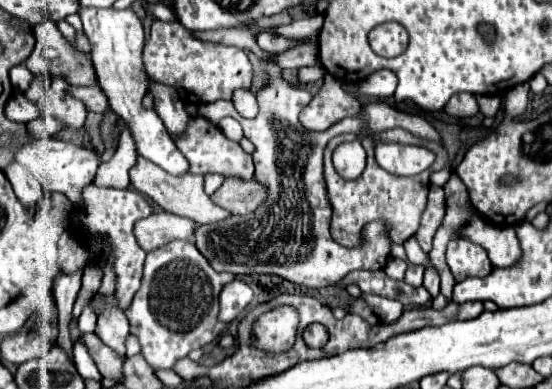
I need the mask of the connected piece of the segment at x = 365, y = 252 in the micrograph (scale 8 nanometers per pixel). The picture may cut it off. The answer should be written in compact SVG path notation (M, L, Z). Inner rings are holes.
M277 78L265 80L263 88L257 92L259 114L253 120L240 116L231 101L218 100L199 106L199 116L211 124L217 124L217 120L225 116L239 120L245 138L255 146L255 176L269 188L269 202L265 202L253 216L229 216L229 220L223 220L221 224L197 228L195 246L217 272L275 274L293 284L321 288L337 284L353 270L379 270L387 264L393 242L385 220L377 220L377 224L369 224L363 230L363 244L359 248L345 248L331 238L331 204L327 200L323 180L323 150L337 134L363 134L367 138L375 138L375 158L381 168L399 176L415 176L435 162L435 154L427 148L385 142L377 136L389 128L403 128L415 136L431 140L437 140L439 134L425 118L401 112L387 102L375 102L375 126L365 126L365 120L361 118L345 118L325 132L305 132L299 124L299 112L309 104L309 100L311 93L297 90L285 78ZM305 200L309 208L305 208Z

